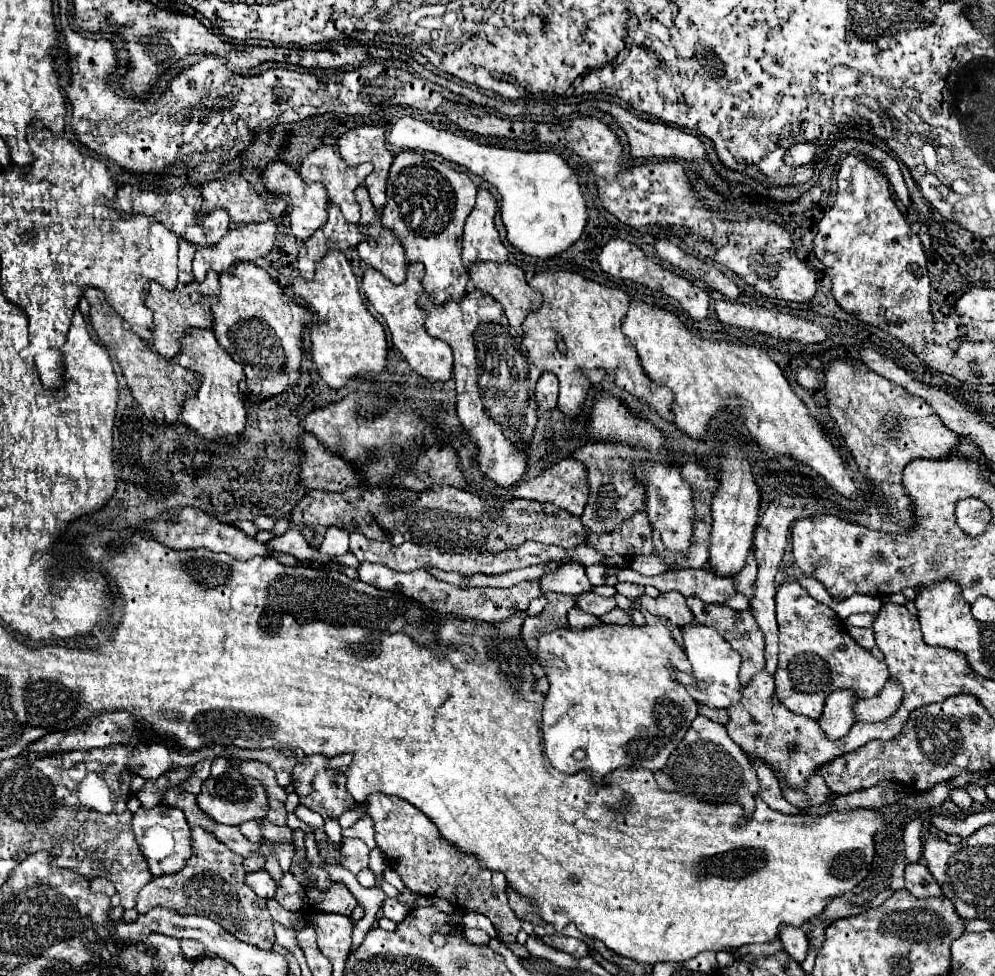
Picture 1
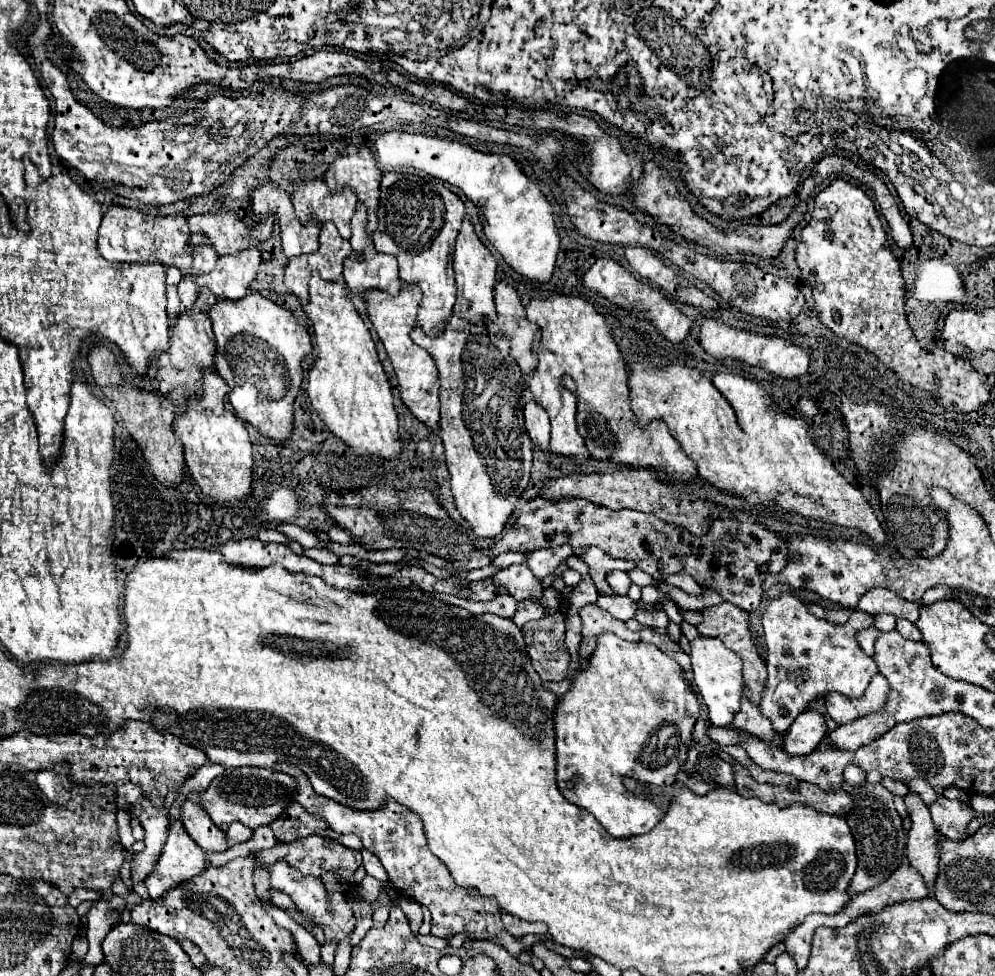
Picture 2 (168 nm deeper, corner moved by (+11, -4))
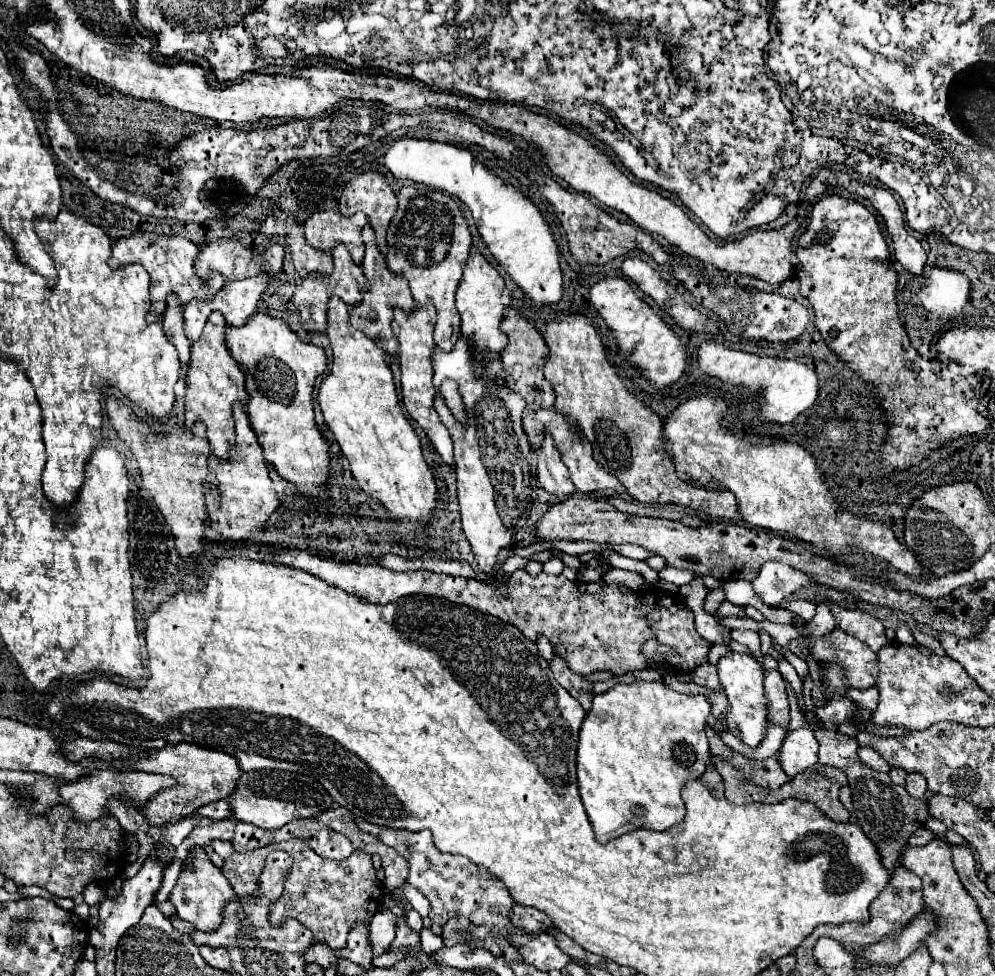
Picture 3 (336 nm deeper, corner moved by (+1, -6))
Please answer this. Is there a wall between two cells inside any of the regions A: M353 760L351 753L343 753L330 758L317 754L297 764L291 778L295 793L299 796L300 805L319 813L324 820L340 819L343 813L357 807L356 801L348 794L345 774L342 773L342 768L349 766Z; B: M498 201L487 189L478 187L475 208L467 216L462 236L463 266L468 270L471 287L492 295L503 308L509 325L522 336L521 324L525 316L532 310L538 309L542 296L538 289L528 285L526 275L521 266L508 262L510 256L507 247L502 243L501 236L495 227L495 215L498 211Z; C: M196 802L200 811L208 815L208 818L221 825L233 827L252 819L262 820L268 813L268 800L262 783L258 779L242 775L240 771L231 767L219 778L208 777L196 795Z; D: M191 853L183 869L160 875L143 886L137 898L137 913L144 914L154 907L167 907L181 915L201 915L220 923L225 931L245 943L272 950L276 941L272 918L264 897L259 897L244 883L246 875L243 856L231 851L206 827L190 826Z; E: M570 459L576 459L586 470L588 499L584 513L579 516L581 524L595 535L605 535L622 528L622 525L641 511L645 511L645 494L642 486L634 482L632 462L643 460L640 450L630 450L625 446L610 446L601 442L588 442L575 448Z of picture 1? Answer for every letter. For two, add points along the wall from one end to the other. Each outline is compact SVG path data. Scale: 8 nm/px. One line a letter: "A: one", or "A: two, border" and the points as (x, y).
A: one
B: two, border (507, 262), (477, 260), (468, 269)
C: one
D: one
E: one

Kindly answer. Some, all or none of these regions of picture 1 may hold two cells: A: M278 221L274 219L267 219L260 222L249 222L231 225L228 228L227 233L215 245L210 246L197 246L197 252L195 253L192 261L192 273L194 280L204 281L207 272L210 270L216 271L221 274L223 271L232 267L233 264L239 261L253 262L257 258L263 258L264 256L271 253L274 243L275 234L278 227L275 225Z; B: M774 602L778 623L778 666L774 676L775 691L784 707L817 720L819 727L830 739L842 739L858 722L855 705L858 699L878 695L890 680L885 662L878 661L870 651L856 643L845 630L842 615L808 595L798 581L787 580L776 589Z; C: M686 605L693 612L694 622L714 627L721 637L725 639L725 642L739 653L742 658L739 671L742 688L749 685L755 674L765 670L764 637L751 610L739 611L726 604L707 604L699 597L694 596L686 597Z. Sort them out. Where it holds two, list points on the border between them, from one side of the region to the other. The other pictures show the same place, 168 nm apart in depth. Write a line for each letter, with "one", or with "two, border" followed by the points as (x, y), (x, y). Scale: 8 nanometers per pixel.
A: one
B: two, border (860, 698), (850, 688), (834, 690), (826, 698), (818, 720)
C: one

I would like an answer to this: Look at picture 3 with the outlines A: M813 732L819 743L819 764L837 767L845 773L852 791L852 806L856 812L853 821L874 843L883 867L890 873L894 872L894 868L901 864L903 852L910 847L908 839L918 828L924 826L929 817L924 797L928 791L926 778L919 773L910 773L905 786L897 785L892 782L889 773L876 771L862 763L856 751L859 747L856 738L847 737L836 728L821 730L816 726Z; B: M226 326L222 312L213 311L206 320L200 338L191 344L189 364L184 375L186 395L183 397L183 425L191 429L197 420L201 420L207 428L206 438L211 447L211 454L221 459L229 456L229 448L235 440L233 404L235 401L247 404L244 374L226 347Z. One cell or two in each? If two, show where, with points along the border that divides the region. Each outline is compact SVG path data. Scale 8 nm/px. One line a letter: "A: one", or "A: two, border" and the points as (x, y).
A: two, border (905, 786), (905, 789), (912, 796), (926, 803)
B: one

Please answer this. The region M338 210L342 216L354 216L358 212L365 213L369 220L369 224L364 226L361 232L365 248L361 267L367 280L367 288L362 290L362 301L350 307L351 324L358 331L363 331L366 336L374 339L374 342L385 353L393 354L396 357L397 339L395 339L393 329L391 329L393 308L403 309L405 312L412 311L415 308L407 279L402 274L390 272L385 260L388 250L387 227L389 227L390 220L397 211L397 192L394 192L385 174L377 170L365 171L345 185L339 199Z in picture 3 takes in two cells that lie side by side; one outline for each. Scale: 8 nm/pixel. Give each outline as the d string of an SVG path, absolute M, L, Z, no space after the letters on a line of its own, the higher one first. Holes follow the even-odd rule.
M369 170L355 176L342 190L338 210L342 216L354 216L358 212L365 213L368 216L369 225L374 228L380 252L387 254L387 227L397 211L397 192L394 192L385 174L377 170Z
M367 224L361 232L362 242L364 242L365 255L362 260L362 270L367 280L367 288L362 290L362 301L351 306L350 321L355 329L363 331L366 336L374 339L374 342L387 354L397 356L397 339L391 329L393 320L393 308L403 309L405 312L414 310L415 302L411 297L411 290L407 279L402 274L390 272L386 264L385 255L380 252L375 237L374 228Z

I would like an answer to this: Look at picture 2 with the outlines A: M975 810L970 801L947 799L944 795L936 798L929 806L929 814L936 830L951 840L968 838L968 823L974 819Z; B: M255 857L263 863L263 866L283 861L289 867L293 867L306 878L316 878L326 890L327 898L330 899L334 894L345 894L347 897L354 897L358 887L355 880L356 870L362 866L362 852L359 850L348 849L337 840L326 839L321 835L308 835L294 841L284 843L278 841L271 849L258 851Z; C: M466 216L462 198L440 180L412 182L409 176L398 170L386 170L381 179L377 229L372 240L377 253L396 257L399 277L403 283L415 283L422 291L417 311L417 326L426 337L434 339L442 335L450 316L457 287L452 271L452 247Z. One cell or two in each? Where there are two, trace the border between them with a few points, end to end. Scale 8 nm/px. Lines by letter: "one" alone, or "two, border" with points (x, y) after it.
A: one
B: one
C: one

